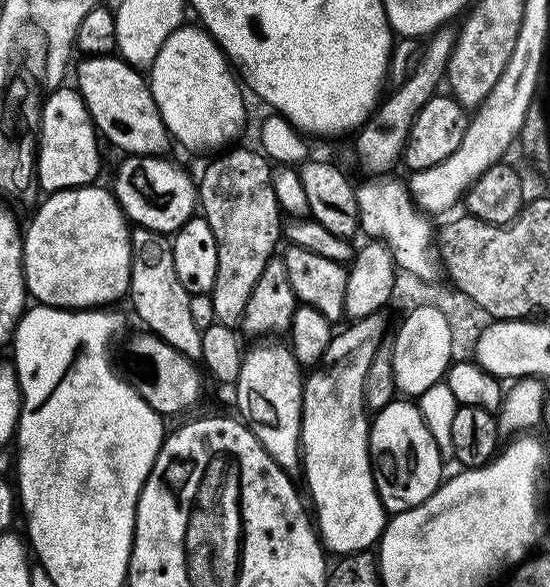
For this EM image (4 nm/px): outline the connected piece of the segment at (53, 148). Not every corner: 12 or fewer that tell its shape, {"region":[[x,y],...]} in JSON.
{"region":[[72,86],[42,100],[39,187],[91,185],[101,141]]}

